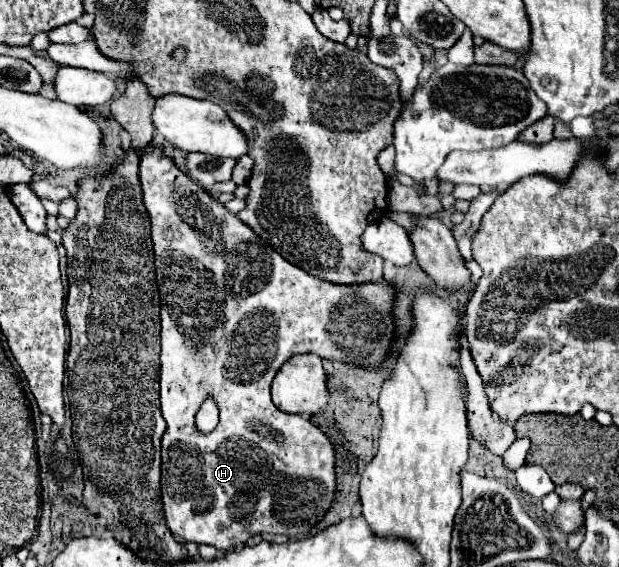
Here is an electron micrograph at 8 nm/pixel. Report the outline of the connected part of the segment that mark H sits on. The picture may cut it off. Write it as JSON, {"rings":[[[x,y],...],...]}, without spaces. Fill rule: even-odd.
{"rings":[[[150,144],[144,148],[142,162],[140,162],[140,182],[144,190],[144,204],[150,214],[152,222],[152,240],[154,240],[154,254],[156,254],[156,282],[162,298],[162,370],[160,370],[160,410],[162,418],[166,420],[168,428],[162,436],[162,504],[164,504],[164,518],[172,532],[172,536],[178,542],[196,542],[196,544],[210,544],[218,550],[228,550],[232,546],[244,546],[250,536],[270,532],[270,534],[284,534],[284,536],[302,536],[316,526],[322,516],[328,512],[334,500],[334,448],[328,440],[328,436],[314,426],[308,418],[286,414],[278,410],[270,398],[270,384],[278,368],[286,362],[286,358],[294,354],[308,354],[314,352],[328,360],[340,360],[340,362],[356,362],[364,366],[378,366],[388,360],[388,350],[392,346],[394,326],[392,326],[392,300],[394,300],[394,288],[388,282],[380,284],[362,284],[362,286],[334,286],[332,282],[312,278],[298,266],[292,266],[286,262],[276,250],[272,250],[248,224],[244,224],[236,214],[228,212],[224,204],[214,200],[204,188],[200,188],[188,174],[184,174],[176,162],[164,154],[158,146]],[[206,396],[212,396],[218,402],[220,408],[220,422],[218,426],[202,434],[196,424],[194,416],[200,408],[200,404],[206,400]]]}

